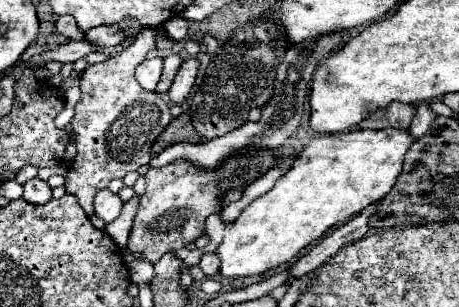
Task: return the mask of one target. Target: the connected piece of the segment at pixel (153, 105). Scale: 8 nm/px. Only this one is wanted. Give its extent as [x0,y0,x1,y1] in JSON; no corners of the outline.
[65,28,171,216]

